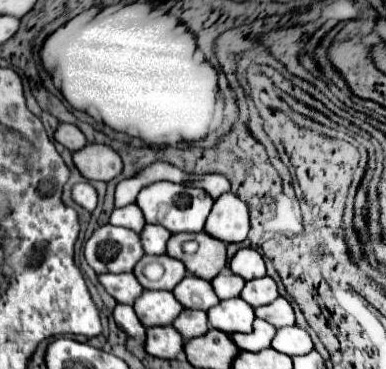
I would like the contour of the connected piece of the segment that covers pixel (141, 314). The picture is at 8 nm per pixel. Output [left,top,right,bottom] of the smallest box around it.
[133,291,183,327]

